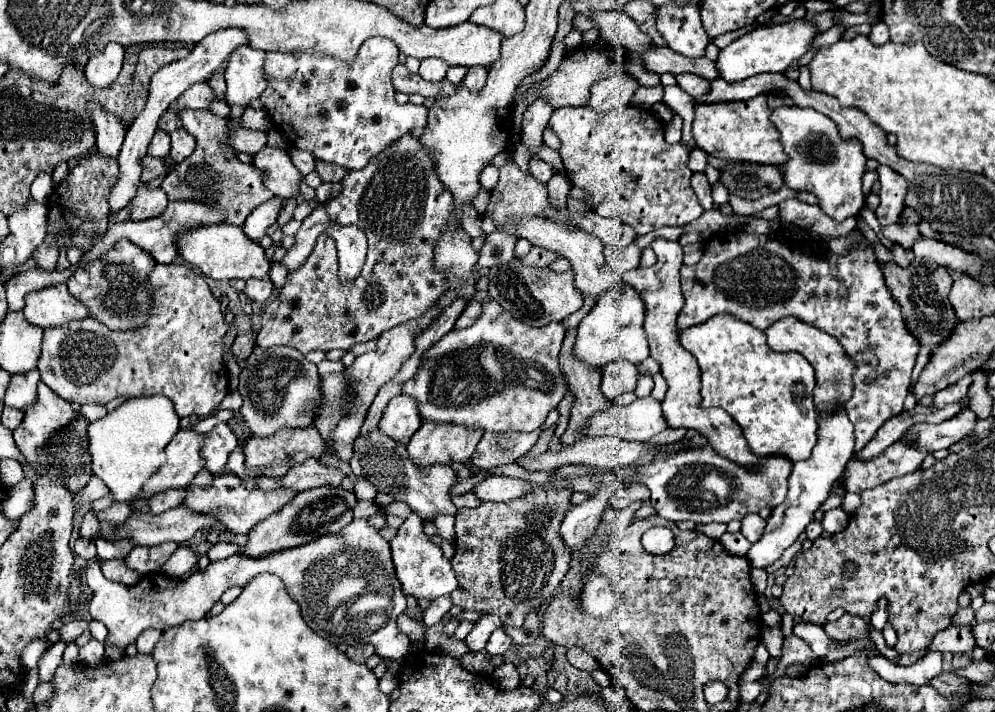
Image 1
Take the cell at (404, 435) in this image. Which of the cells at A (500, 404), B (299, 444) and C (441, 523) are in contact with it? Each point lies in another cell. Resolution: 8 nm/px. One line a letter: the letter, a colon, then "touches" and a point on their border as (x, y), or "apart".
A: touches (417, 403)
B: apart
C: apart

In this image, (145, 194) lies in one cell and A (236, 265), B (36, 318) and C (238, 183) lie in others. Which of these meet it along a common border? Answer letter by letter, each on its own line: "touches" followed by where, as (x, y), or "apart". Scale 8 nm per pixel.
A: apart
B: apart
C: touches (165, 193)

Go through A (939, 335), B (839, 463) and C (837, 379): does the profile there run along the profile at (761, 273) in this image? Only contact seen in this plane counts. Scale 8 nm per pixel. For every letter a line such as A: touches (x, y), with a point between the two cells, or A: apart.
A: touches (899, 306)
B: touches (852, 425)
C: touches (829, 335)

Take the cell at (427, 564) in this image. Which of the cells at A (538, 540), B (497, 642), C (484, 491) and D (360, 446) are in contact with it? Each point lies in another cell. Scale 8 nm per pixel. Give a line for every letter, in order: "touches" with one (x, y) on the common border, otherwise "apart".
A: touches (455, 577)
B: apart
C: apart
D: touches (417, 515)

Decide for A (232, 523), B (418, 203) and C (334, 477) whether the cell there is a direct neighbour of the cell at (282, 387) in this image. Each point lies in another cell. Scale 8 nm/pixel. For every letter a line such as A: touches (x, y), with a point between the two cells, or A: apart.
A: apart
B: touches (281, 345)
C: apart

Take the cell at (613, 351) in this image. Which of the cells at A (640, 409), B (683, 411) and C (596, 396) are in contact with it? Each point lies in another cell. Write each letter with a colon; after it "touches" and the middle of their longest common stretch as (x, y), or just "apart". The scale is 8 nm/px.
A: apart
B: touches (644, 313)
C: touches (581, 359)

